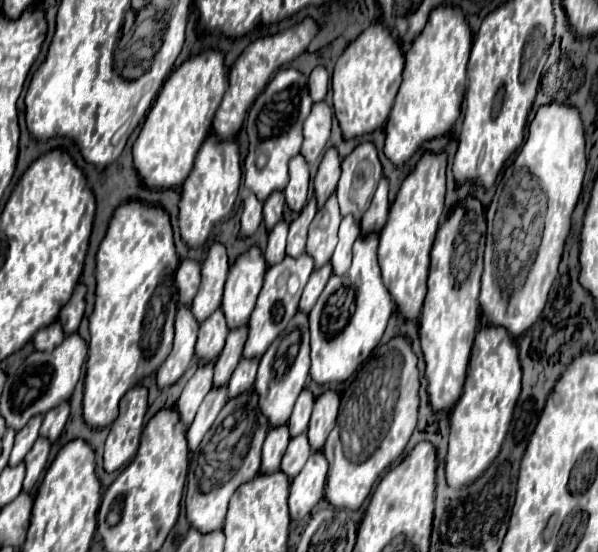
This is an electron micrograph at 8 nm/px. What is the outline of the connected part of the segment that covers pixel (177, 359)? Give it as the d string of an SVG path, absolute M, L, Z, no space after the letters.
M184 306L178 308L176 314L176 338L174 338L174 348L166 362L158 370L158 386L160 388L170 388L174 386L184 372L188 370L192 356L194 356L194 346L196 346L196 336L198 336L198 322L192 316L192 312Z

